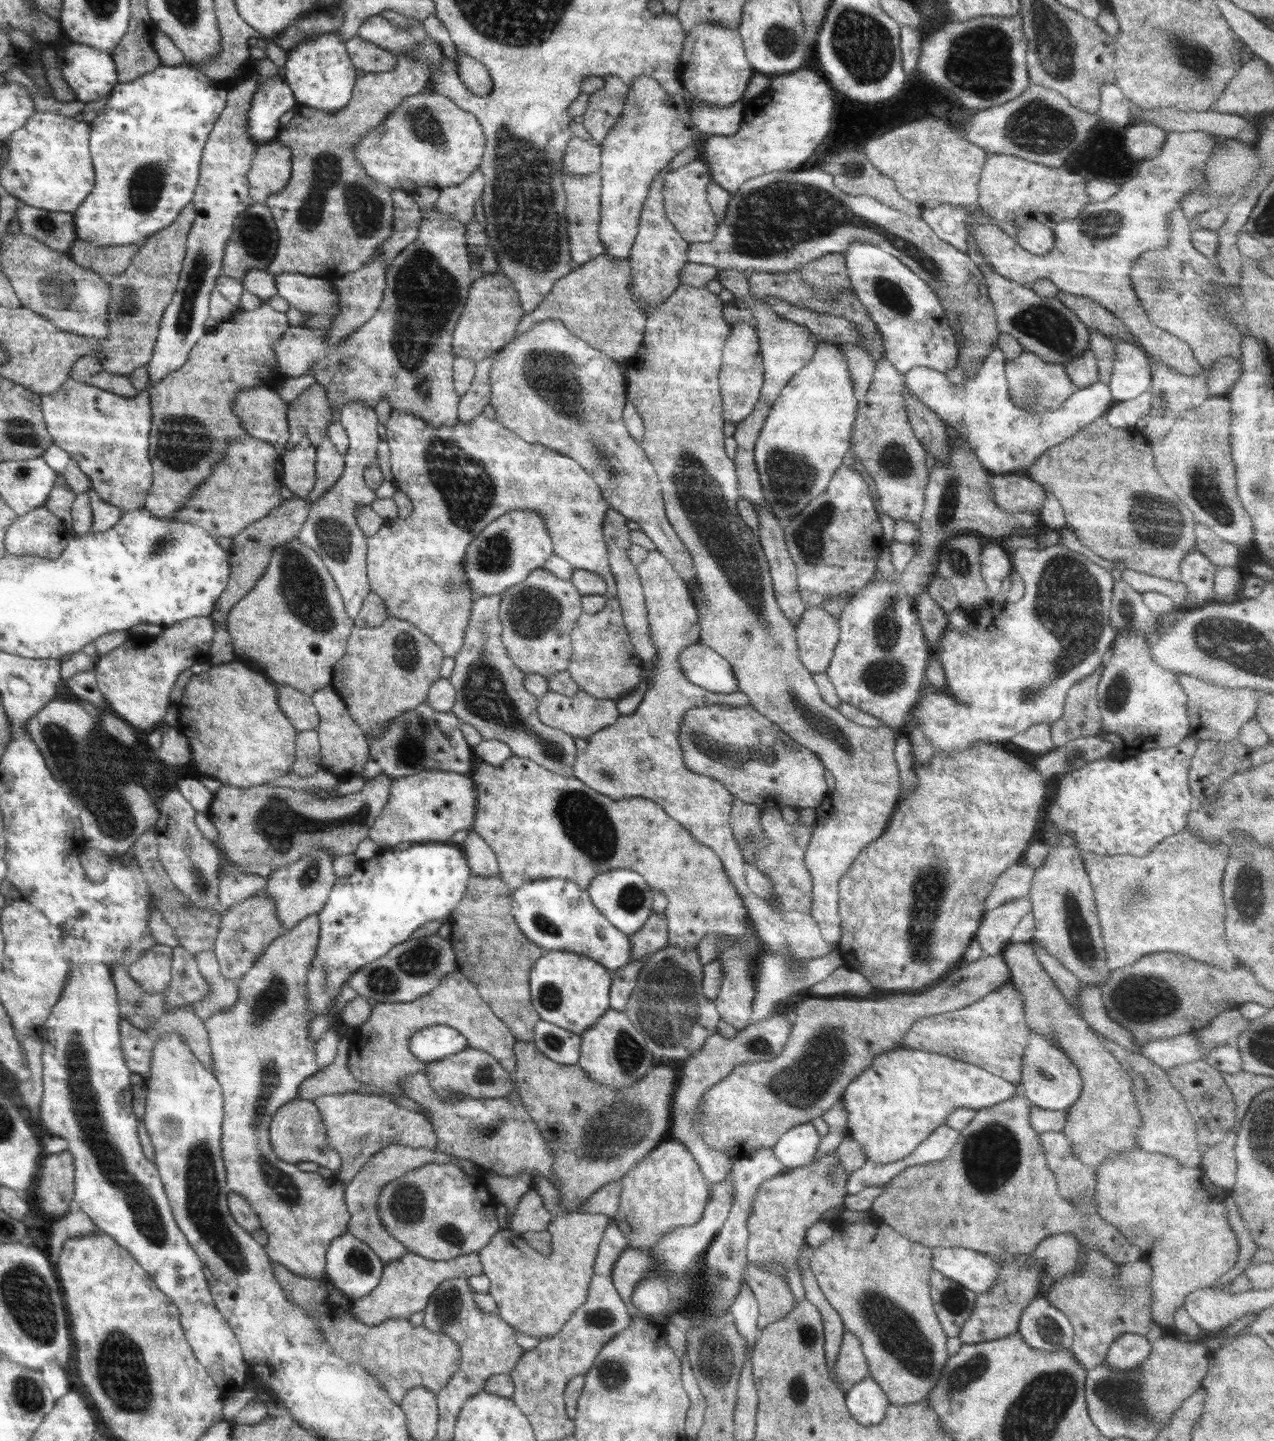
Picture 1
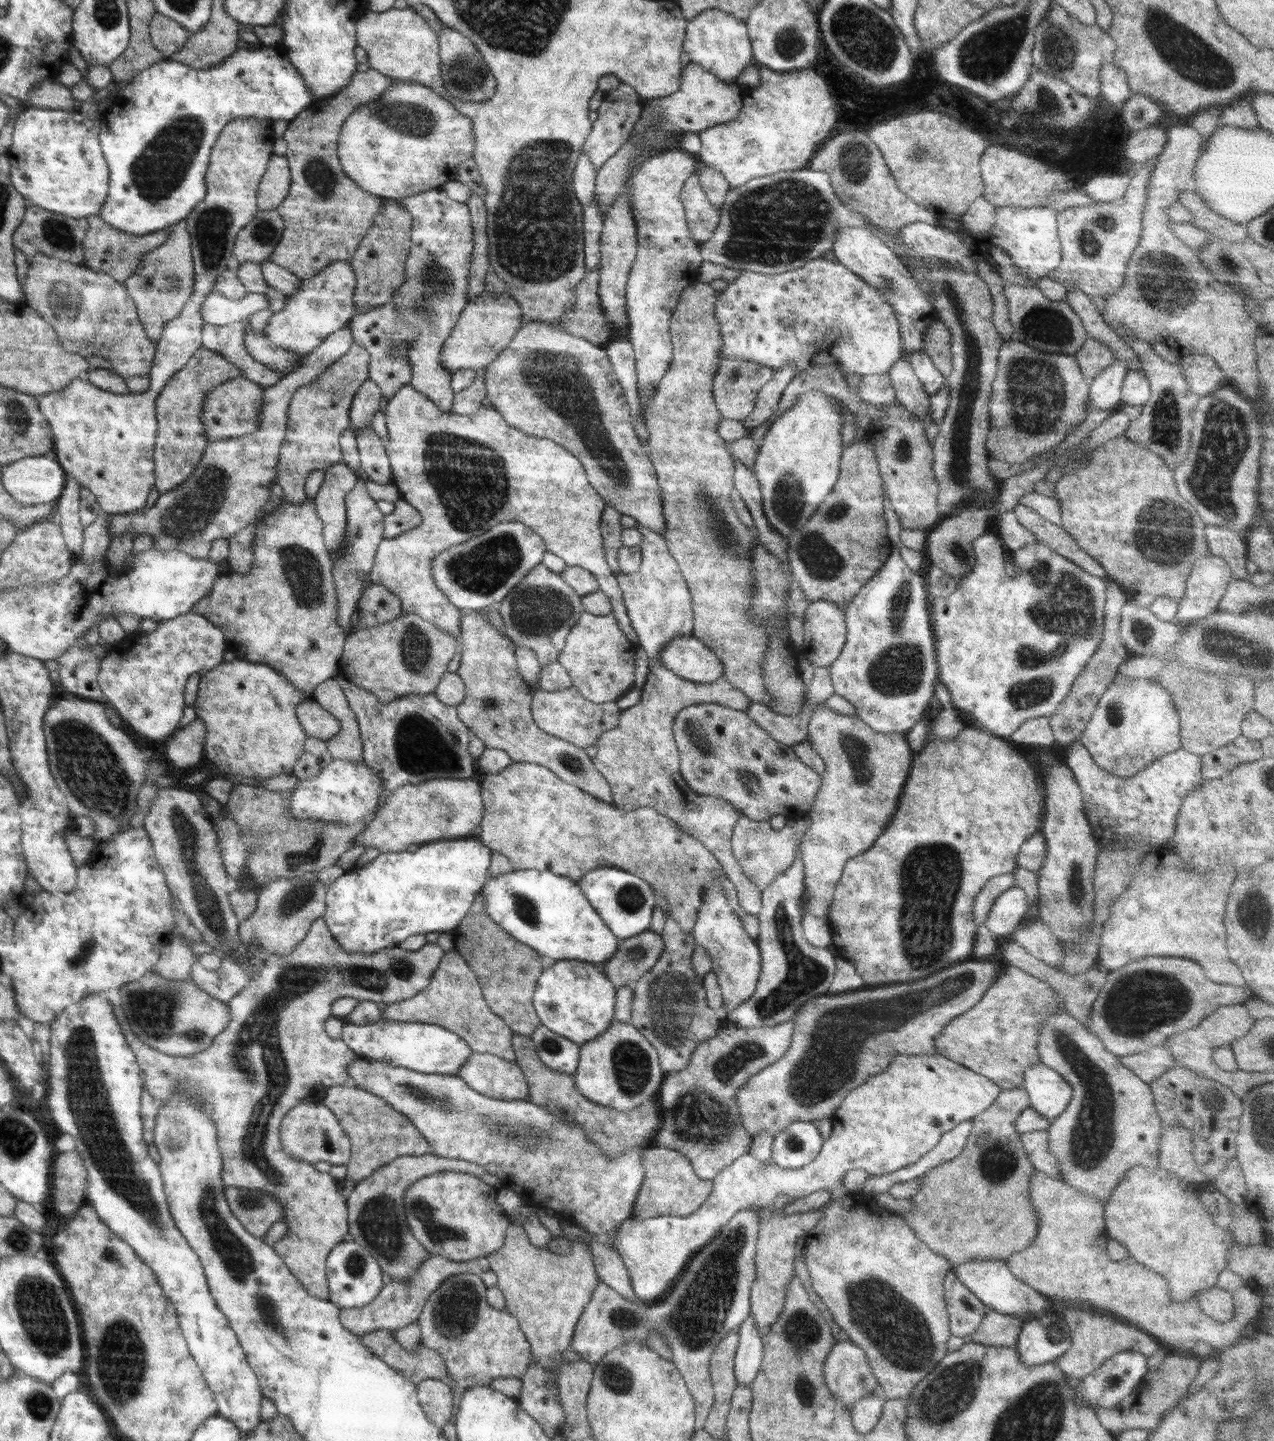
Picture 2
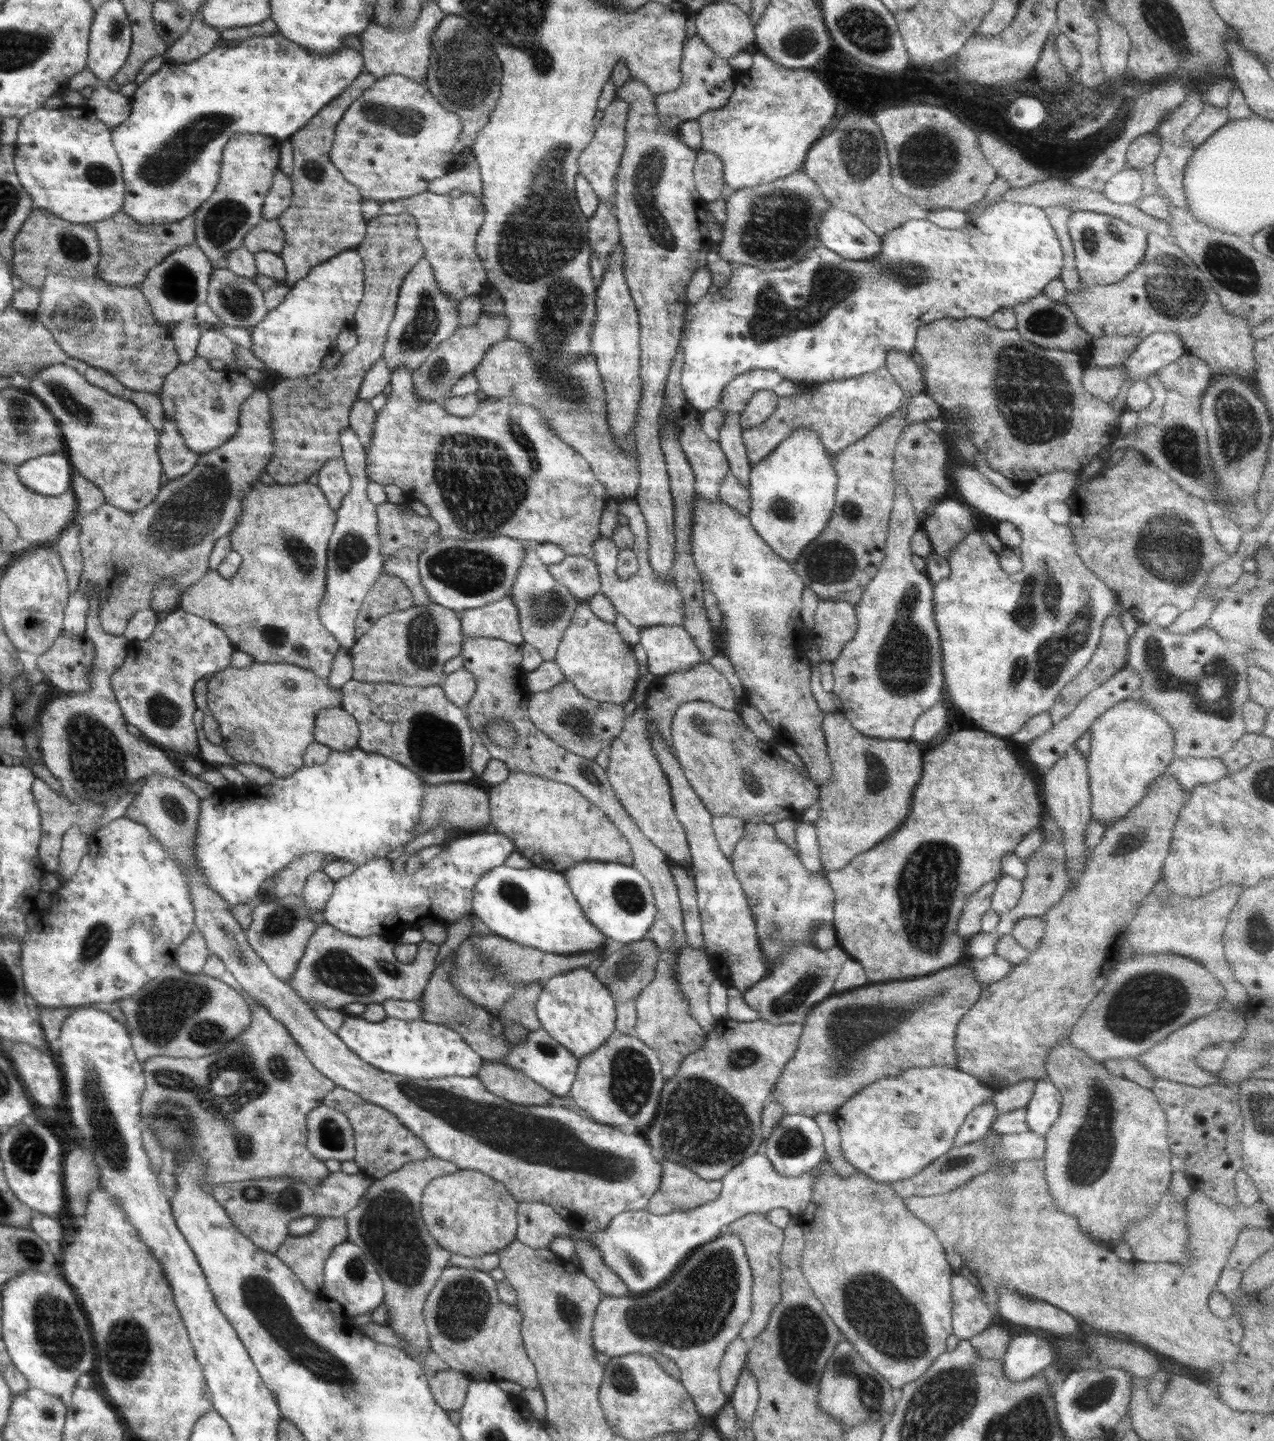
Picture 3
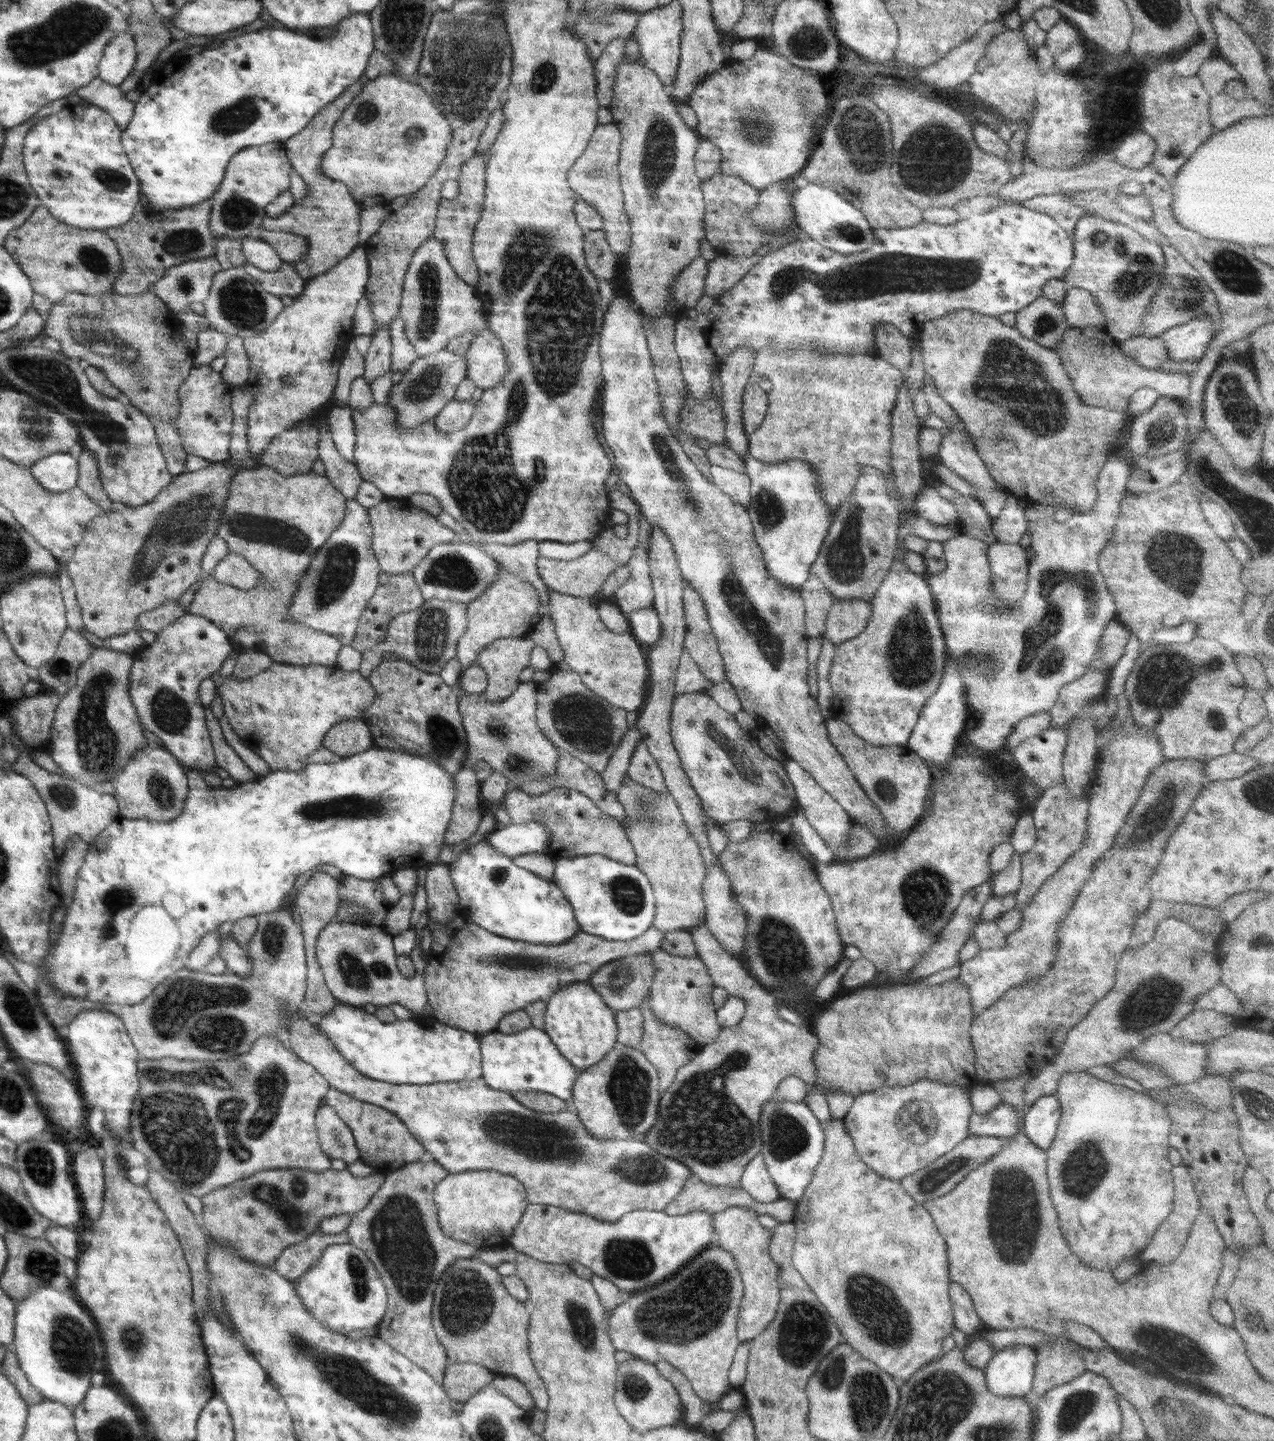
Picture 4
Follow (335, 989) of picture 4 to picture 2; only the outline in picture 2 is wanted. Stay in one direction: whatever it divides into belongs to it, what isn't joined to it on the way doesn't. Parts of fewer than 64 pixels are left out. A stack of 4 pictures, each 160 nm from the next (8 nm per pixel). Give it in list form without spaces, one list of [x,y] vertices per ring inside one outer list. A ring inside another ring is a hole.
[[[320,917],[311,924],[304,940],[301,940],[290,954],[270,954],[266,966],[251,979],[250,984],[233,996],[233,1000],[227,1002],[230,1022],[207,1050],[192,1057],[171,1057],[140,1042],[129,1024],[120,1026],[145,1079],[145,1090],[140,1103],[144,1140],[148,1145],[155,1144],[153,1134],[158,1111],[174,1092],[188,1096],[198,1094],[203,1100],[204,1109],[212,1116],[218,1132],[218,1146],[223,1162],[221,1177],[224,1184],[264,1190],[279,1200],[285,1208],[282,1221],[286,1221],[288,1230],[272,1248],[306,1292],[317,1299],[329,1298],[329,1282],[326,1276],[329,1252],[348,1238],[347,1202],[338,1192],[338,1180],[330,1173],[320,1172],[314,1169],[314,1165],[290,1157],[284,1150],[281,1143],[283,1118],[298,1104],[320,1102],[331,1086],[355,1086],[347,1073],[347,1066],[358,1055],[341,1039],[334,1040],[325,1031],[325,1020],[331,1015],[332,1004],[344,996],[378,1004],[406,1000],[428,988],[444,953],[445,950],[436,943],[428,942],[416,950],[404,950],[396,946],[371,953],[349,953],[340,946],[328,930],[326,921]]]

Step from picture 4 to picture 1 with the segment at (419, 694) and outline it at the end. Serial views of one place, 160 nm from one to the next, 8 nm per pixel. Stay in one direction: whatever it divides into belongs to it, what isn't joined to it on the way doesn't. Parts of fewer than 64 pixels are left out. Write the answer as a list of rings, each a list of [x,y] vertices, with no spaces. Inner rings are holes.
[[[426,702],[418,709],[403,712],[400,716],[389,720],[381,735],[367,736],[369,757],[360,775],[370,779],[385,774],[394,779],[412,776],[429,768],[470,776],[473,749],[460,730],[461,723],[452,711],[437,711]]]

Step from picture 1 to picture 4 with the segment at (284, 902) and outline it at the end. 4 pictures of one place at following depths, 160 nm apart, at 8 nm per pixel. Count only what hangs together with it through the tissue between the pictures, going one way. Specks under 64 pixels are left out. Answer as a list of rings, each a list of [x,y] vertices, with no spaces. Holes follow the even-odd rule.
[[[288,908],[259,914],[255,919],[257,929],[248,948],[252,973],[247,979],[229,972],[214,975],[182,968],[158,984],[140,1004],[105,1006],[106,1011],[123,1020],[141,1058],[230,1060],[250,1052],[261,1036],[276,1037],[280,1028],[289,1026],[281,1010],[297,1012],[307,989],[301,925],[295,923],[296,918]]]

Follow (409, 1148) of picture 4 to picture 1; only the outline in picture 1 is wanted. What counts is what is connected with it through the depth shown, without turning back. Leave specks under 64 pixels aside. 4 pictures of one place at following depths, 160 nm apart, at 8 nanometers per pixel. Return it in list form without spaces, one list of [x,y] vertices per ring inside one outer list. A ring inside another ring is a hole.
[[[353,1092],[323,1094],[316,1097],[313,1104],[322,1115],[329,1145],[334,1147],[342,1159],[338,1180],[344,1186],[359,1173],[372,1156],[389,1143],[410,1148],[436,1148],[437,1138],[427,1117],[418,1111],[397,1106],[386,1097]]]

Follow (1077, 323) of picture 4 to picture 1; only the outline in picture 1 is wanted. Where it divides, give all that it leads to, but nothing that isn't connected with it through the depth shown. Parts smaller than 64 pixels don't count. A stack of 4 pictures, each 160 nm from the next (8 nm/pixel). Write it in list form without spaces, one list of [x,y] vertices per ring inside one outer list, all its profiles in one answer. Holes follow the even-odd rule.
[[[1176,208],[1170,214],[1170,242],[1162,250],[1146,251],[1136,259],[1129,272],[1129,277],[1135,290],[1136,296],[1140,301],[1140,306],[1147,312],[1148,318],[1152,324],[1160,327],[1162,330],[1177,336],[1183,340],[1194,353],[1196,361],[1204,368],[1214,366],[1214,362],[1220,358],[1241,357],[1241,332],[1216,310],[1216,292],[1214,292],[1212,278],[1220,276],[1218,268],[1214,268],[1214,261],[1208,260],[1203,254],[1200,254],[1192,242],[1190,242],[1190,228],[1188,220],[1182,214],[1182,208]]]

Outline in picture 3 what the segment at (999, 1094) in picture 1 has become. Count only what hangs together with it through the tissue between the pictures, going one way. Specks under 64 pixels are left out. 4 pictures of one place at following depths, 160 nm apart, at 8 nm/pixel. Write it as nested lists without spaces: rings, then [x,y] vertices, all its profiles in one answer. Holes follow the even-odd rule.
[[[947,1066],[908,1068],[894,1078],[880,1078],[865,1086],[834,1112],[839,1128],[841,1148],[846,1160],[872,1180],[893,1183],[912,1178],[926,1165],[946,1154],[953,1146],[956,1133],[968,1113],[992,1100],[994,1090],[967,1072]],[[762,1150],[731,1168],[720,1180],[722,1190],[718,1198],[706,1204],[660,1215],[652,1214],[648,1209],[626,1211],[617,1214],[606,1229],[584,1229],[585,1236],[633,1294],[651,1291],[665,1283],[689,1255],[703,1244],[712,1242],[724,1228],[741,1216],[750,1213],[764,1215],[775,1208],[783,1208],[797,1219],[809,1205],[813,1180],[821,1171],[821,1166],[829,1161],[828,1158],[826,1155],[815,1168],[802,1176],[782,1176]]]

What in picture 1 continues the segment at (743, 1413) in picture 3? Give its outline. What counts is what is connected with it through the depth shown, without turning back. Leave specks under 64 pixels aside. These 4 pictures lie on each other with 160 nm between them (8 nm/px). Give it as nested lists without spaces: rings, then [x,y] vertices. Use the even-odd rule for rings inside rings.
[[[743,1280],[734,1305],[729,1309],[729,1317],[732,1318],[734,1325],[738,1328],[740,1336],[744,1337],[744,1341],[748,1343],[746,1346],[747,1358],[750,1357],[754,1343],[756,1343],[756,1335],[759,1334],[760,1329],[756,1326],[758,1316],[758,1301]]]

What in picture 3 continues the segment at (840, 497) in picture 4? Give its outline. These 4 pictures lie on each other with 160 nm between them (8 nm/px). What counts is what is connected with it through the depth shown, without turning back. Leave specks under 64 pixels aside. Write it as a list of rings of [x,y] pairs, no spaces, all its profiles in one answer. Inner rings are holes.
[[[885,366],[876,372],[866,372],[844,380],[798,385],[800,392],[780,397],[776,410],[770,414],[768,420],[759,426],[743,429],[747,457],[752,465],[766,458],[783,440],[801,427],[809,427],[817,432],[827,456],[835,462],[838,454],[847,446],[864,438],[898,410],[905,395]],[[753,369],[737,375],[722,391],[718,409],[723,414],[742,414],[751,396],[760,390],[770,390],[783,382],[782,376],[772,370]]]

